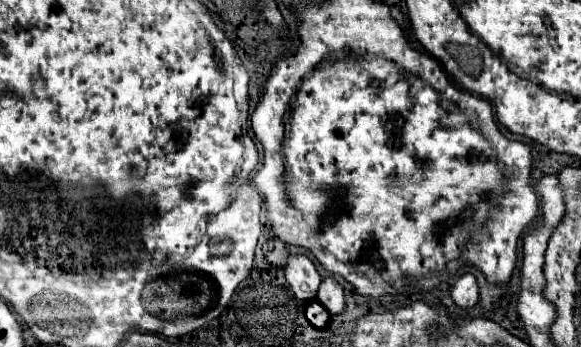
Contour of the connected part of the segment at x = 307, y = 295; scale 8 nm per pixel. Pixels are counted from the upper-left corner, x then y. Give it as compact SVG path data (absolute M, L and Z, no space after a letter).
M302 253L290 255L282 269L284 269L284 275L286 275L294 295L300 301L316 299L316 291L320 285L320 273L306 255L302 255Z

